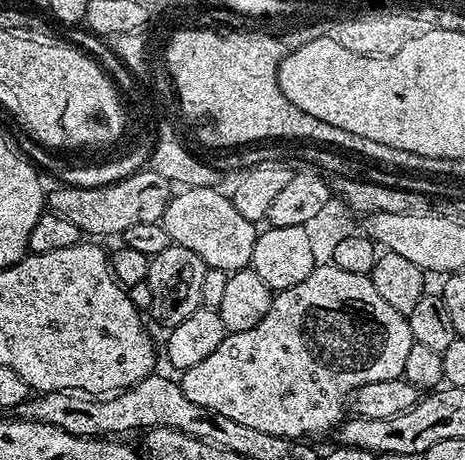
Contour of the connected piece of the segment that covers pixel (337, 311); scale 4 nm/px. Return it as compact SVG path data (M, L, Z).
M316 265L301 285L278 292L271 300L269 313L261 317L258 325L228 333L205 361L182 372L177 382L185 397L201 405L201 409L221 413L221 417L230 417L240 425L307 441L312 438L310 435L323 435L338 428L345 418L343 407L345 411L345 404L361 385L400 378L413 342L407 316L397 313L393 305L382 299L370 275L345 273L345 269L326 266Z

